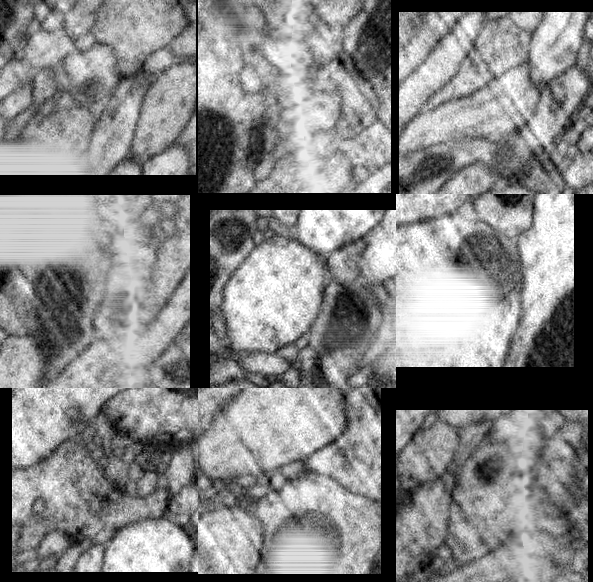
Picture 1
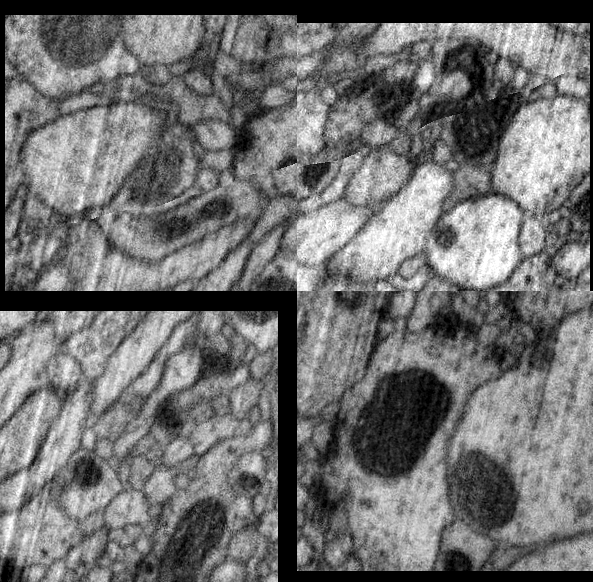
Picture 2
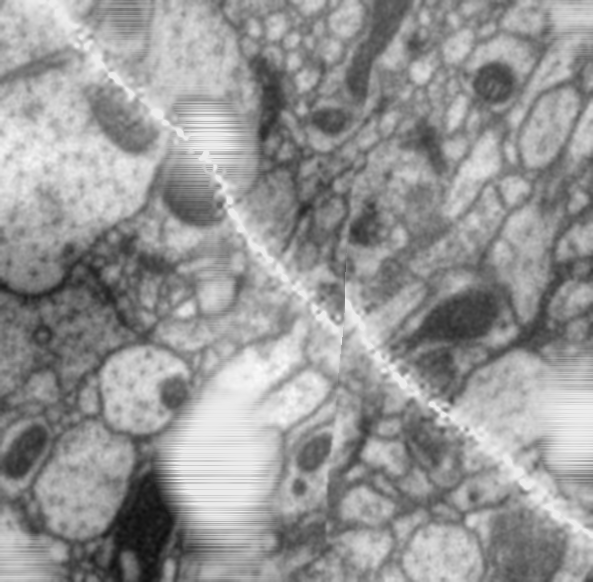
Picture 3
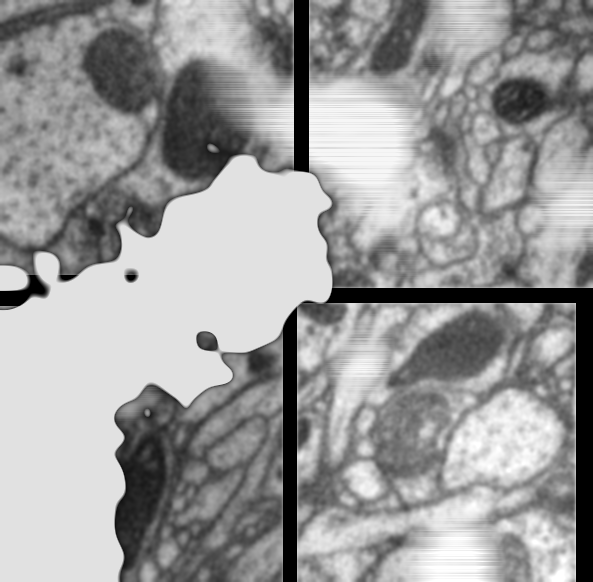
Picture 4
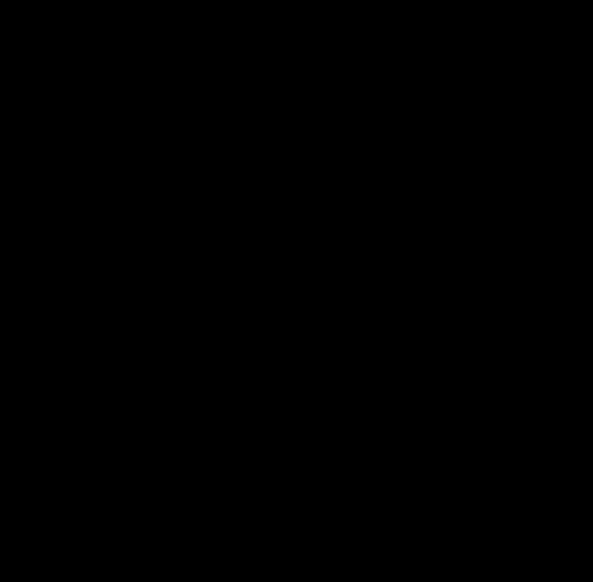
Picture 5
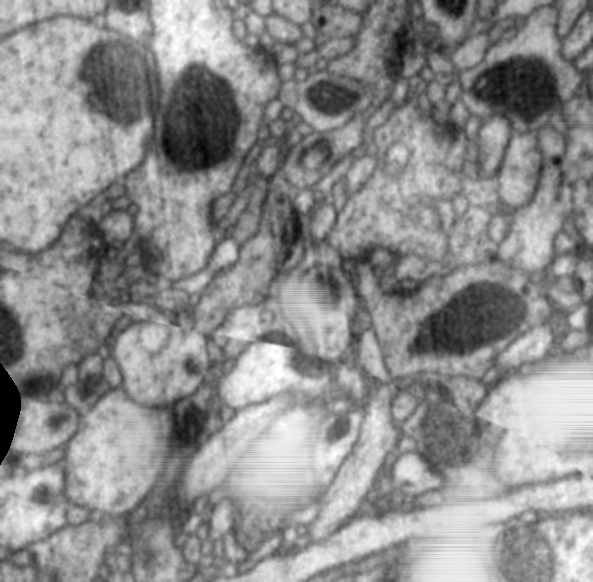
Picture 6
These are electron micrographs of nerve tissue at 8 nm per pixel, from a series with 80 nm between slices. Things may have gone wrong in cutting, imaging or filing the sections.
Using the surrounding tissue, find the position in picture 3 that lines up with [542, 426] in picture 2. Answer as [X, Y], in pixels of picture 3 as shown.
[67, 178]

